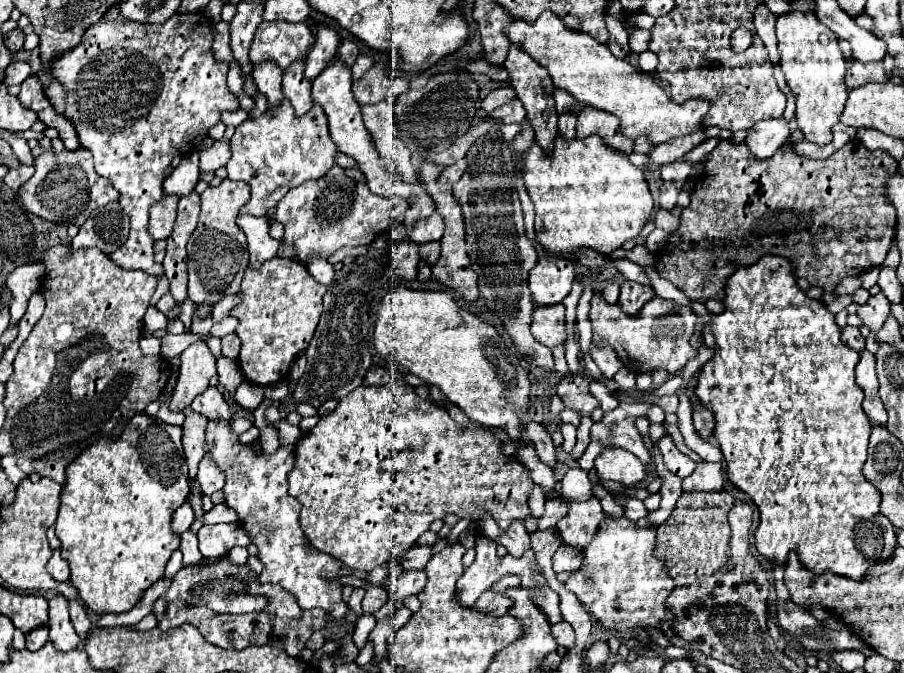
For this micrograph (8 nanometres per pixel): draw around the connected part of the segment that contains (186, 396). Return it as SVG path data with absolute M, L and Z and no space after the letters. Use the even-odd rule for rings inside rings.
M195 341L181 353L181 375L175 385L171 409L183 411L183 407L191 405L193 397L207 389L209 379L213 375L215 375L215 357L211 355L205 341Z

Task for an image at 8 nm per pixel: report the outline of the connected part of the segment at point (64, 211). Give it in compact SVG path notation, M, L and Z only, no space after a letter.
M47 135L39 141L44 153L35 157L35 175L21 185L17 199L25 211L53 223L77 225L81 227L93 209L107 205L111 201L119 201L119 193L97 175L93 169L93 155L85 147L77 147L75 151L63 149L61 153L53 153L51 140Z

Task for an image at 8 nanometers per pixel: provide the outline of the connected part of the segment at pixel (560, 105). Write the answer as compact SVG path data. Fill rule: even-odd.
M555 89L553 97L557 103L557 113L561 113L561 109L573 109L573 105L575 105L573 97L569 97L569 93L561 93L561 89Z

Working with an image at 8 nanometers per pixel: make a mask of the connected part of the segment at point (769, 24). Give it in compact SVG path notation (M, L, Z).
M759 3L757 11L755 11L755 17L753 17L755 31L757 31L757 35L761 37L761 41L767 45L771 63L775 66L780 66L780 54L777 49L776 38L776 21L777 17L767 9L767 5Z

